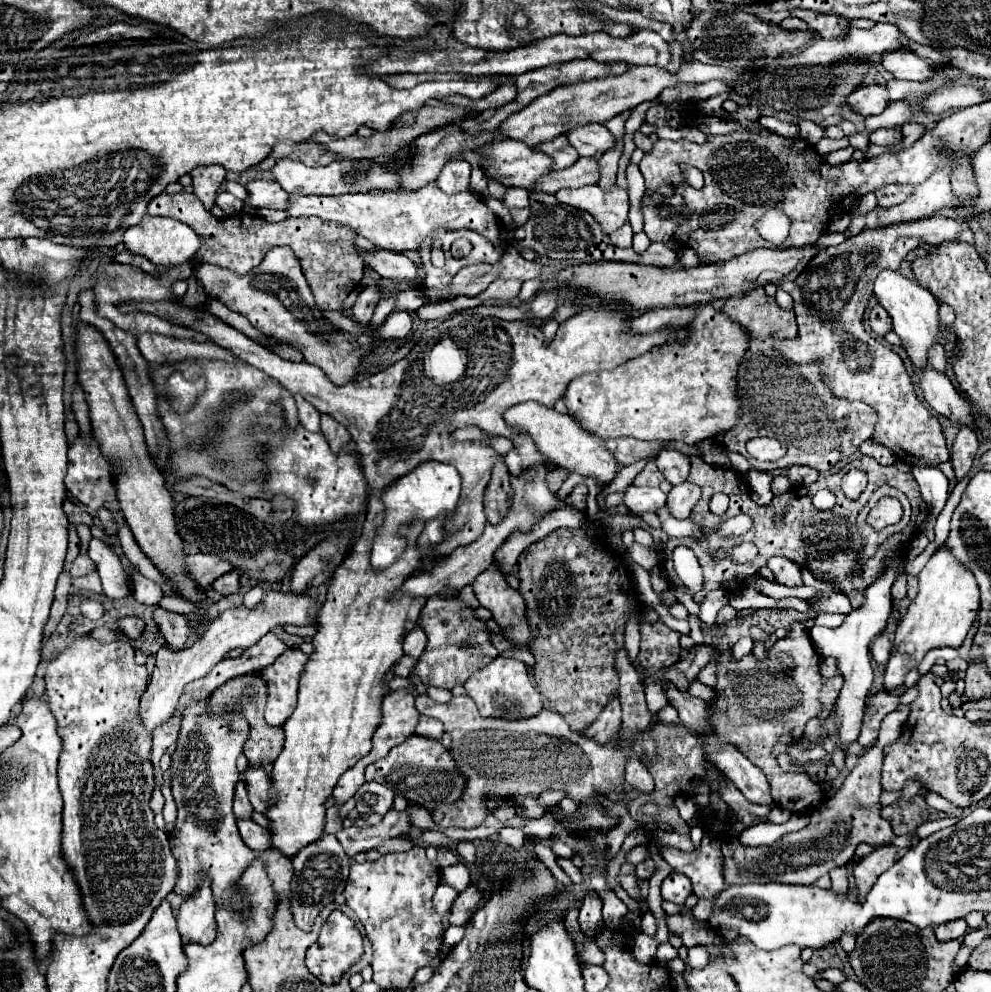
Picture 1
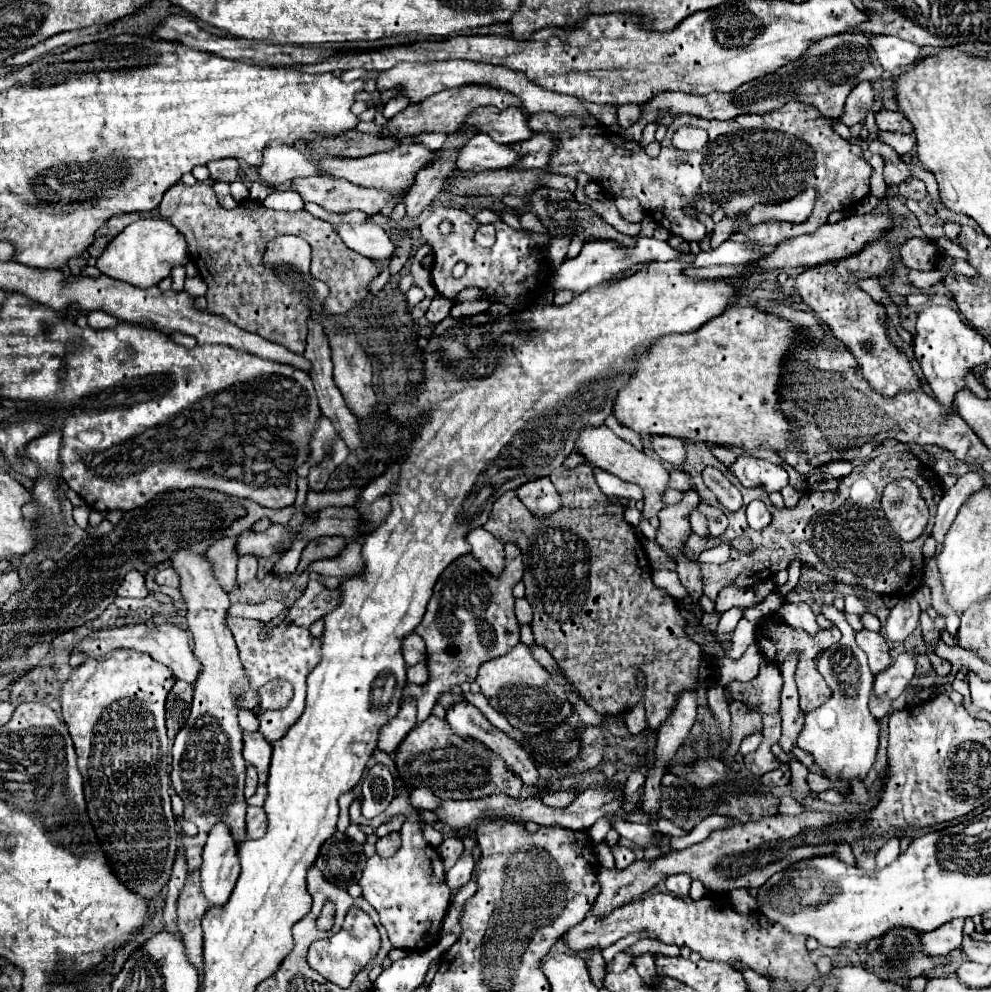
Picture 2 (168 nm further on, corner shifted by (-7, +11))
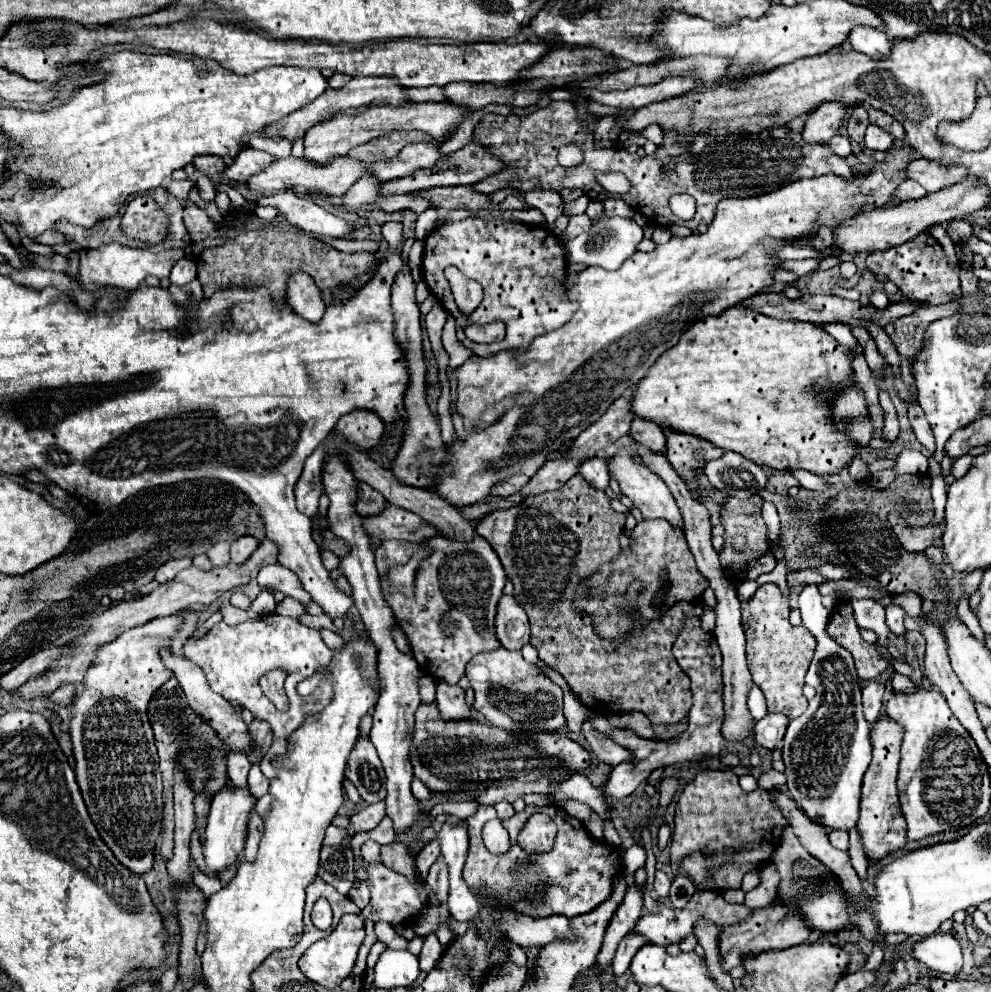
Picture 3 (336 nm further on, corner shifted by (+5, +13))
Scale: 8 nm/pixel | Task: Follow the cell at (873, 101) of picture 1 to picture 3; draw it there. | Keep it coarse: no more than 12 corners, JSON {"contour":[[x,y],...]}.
{"contour":[[824,102],[806,120],[808,142],[828,142],[846,114],[840,102]]}

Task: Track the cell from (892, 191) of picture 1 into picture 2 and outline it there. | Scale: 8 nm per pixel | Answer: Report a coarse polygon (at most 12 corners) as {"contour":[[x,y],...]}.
{"contour":[[918,178],[898,186],[902,198],[926,198],[926,186]]}

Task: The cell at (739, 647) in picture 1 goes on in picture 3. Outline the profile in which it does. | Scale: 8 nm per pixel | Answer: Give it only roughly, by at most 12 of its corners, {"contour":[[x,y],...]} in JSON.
{"contour":[[758,684],[748,694],[748,710],[754,720],[766,716],[766,700]]}

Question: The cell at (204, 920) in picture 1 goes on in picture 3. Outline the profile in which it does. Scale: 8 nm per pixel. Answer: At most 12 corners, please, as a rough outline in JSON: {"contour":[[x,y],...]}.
{"contour":[[248,788],[212,798],[202,854],[218,876],[242,854]]}

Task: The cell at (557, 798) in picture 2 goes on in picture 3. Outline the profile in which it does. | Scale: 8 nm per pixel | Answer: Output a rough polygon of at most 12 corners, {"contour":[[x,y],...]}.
{"contour":[[574,774],[554,788],[554,800],[588,804],[598,816],[608,818],[602,794],[582,774]]}

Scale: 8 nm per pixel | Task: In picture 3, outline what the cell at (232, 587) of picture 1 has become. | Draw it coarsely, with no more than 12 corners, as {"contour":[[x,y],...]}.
{"contour":[[252,536],[232,542],[230,560],[244,564],[258,542]]}

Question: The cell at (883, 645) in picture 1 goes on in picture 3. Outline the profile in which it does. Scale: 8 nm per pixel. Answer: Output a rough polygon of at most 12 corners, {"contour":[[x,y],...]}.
{"contour":[[898,604],[886,606],[886,624],[894,634],[906,632]]}

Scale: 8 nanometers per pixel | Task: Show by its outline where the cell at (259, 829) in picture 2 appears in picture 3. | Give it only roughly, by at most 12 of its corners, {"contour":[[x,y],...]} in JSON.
{"contour":[[252,810],[244,856],[254,860],[262,838],[262,818]]}

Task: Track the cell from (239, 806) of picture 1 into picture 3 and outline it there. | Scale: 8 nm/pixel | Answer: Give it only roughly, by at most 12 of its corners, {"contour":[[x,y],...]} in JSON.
{"contour":[[242,752],[228,754],[232,786],[246,788],[250,764]]}

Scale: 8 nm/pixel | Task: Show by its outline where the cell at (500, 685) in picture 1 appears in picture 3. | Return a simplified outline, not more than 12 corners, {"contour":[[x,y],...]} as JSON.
{"contour":[[520,650],[474,656],[474,708],[496,728],[558,732],[562,690]]}

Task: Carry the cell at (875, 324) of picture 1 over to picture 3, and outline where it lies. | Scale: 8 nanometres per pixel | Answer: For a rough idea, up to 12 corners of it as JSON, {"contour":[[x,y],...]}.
{"contour":[[958,302],[920,306],[884,330],[906,358],[918,354],[926,324],[952,316]]}

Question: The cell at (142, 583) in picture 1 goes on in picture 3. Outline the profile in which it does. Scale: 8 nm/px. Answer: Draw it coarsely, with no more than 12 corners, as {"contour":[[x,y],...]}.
{"contour":[[190,558],[168,560],[158,568],[156,582],[170,582],[180,570],[190,568]]}

